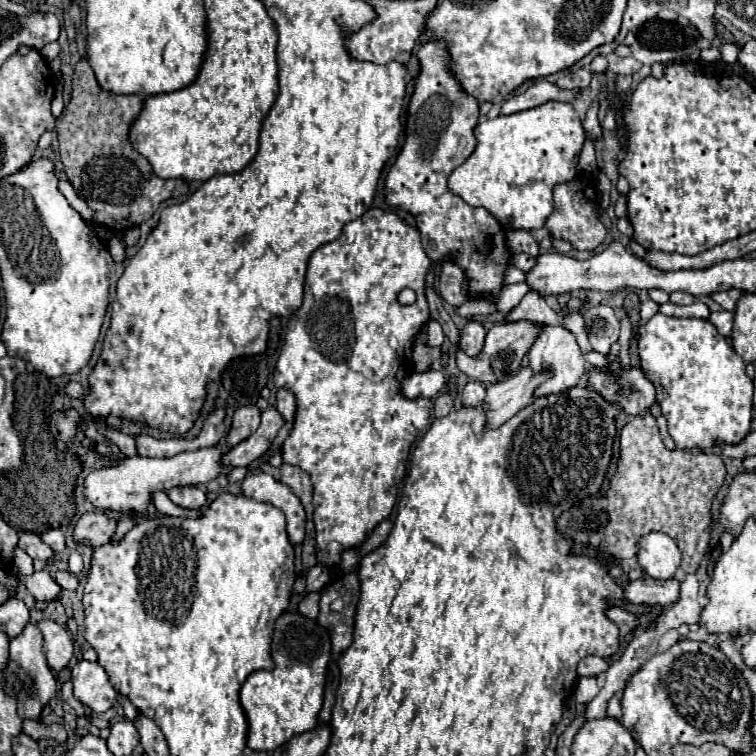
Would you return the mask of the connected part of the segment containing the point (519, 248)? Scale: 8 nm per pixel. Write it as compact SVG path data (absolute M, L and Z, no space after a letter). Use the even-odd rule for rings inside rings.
M511 230L511 232L507 232L507 244L509 244L513 254L525 252L525 254L529 254L535 260L539 256L537 240L529 232L525 232L525 230Z

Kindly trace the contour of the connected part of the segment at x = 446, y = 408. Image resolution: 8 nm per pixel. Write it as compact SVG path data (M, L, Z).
M439 394L435 398L435 416L437 418L447 416L451 410L453 410L453 398L449 394Z

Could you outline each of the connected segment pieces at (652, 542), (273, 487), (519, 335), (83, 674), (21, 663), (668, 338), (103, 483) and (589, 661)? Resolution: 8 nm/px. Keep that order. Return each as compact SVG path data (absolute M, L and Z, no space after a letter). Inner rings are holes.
M651 532L639 540L637 562L651 578L667 580L673 578L675 570L679 568L681 552L673 538L663 532Z
M253 472L247 474L241 482L241 494L259 500L259 502L267 502L273 504L275 508L279 508L285 514L287 520L287 534L289 534L289 542L291 544L301 544L303 536L305 536L305 510L301 500L279 480L275 480L273 476L265 474L265 472Z
M517 320L517 322L509 322L509 324L495 324L487 332L487 340L485 340L485 346L483 346L483 352L477 358L469 358L465 352L457 350L457 366L471 380L477 380L481 384L495 384L501 378L507 378L507 376L515 374L521 368L523 356L527 354L527 350L531 350L535 338L539 338L541 332L543 332L543 324L537 324L537 322L531 322L531 320Z
M79 660L73 666L73 686L75 696L87 704L93 712L105 712L117 698L115 688L109 682L107 672L99 662Z
M27 624L25 630L9 642L9 660L3 670L5 678L5 694L17 700L17 712L25 720L37 720L41 710L57 692L57 680L53 678L51 668L43 656L43 636L35 624Z
M657 312L639 328L639 358L641 370L657 388L657 404L661 406L677 448L709 448L715 446L715 442L739 444L749 434L753 420L753 382L745 374L743 360L709 320L671 318Z
M201 448L195 452L183 452L173 458L141 458L133 456L121 460L117 466L93 470L83 484L83 496L99 510L113 510L121 514L143 514L153 500L153 492L175 486L197 486L217 478L219 474L227 474L231 468L221 466L221 450L219 448Z
M587 656L587 658L583 658L583 660L579 662L577 672L579 672L581 676L597 676L597 674L605 672L607 668L609 668L609 662L607 662L607 660L603 660L603 658L599 658L599 656Z

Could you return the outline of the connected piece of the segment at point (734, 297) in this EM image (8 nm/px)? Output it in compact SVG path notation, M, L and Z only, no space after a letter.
M727 290L727 292L715 292L715 294L711 294L711 298L717 304L721 304L725 310L729 310L729 312L733 312L737 308L739 296L741 296L741 290Z

